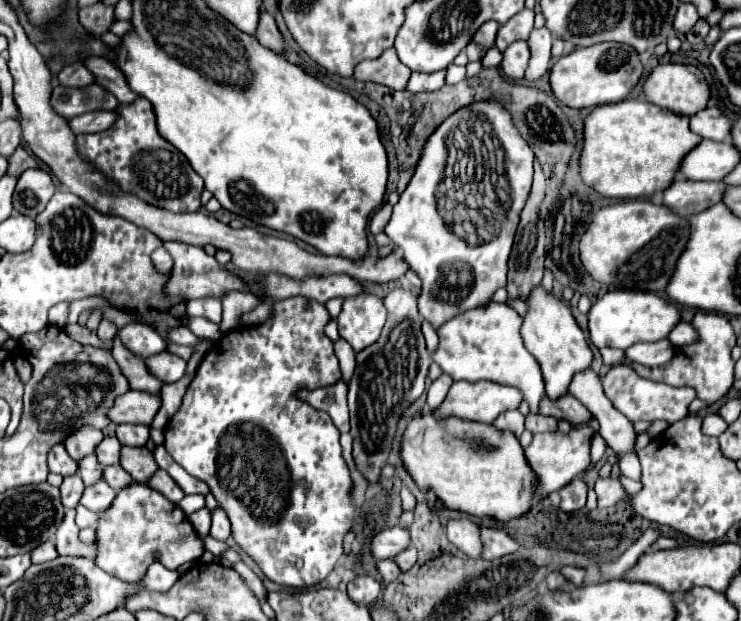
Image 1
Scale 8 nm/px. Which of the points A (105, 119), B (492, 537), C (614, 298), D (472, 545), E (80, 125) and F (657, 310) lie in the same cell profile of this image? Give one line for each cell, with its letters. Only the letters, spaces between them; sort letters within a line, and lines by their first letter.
A E
B
C F
D

